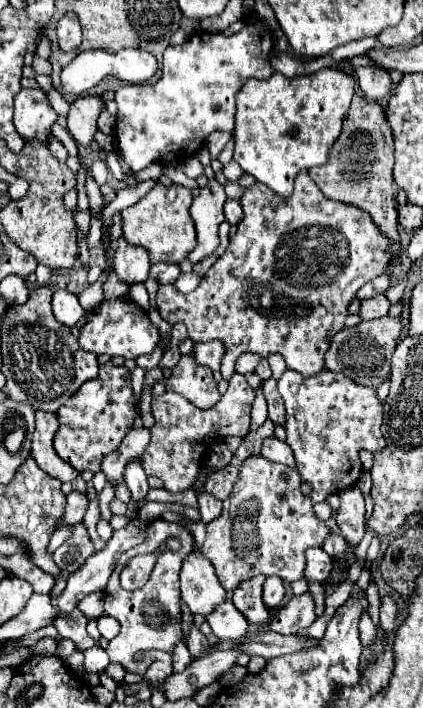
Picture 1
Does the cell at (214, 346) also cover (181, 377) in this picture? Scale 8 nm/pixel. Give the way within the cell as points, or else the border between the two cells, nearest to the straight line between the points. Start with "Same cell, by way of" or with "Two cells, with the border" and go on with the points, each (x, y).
Two cells, with the border (189, 355), (193, 356), (193, 360), (196, 361), (198, 365), (203, 365), (205, 368), (210, 368), (213, 372)

